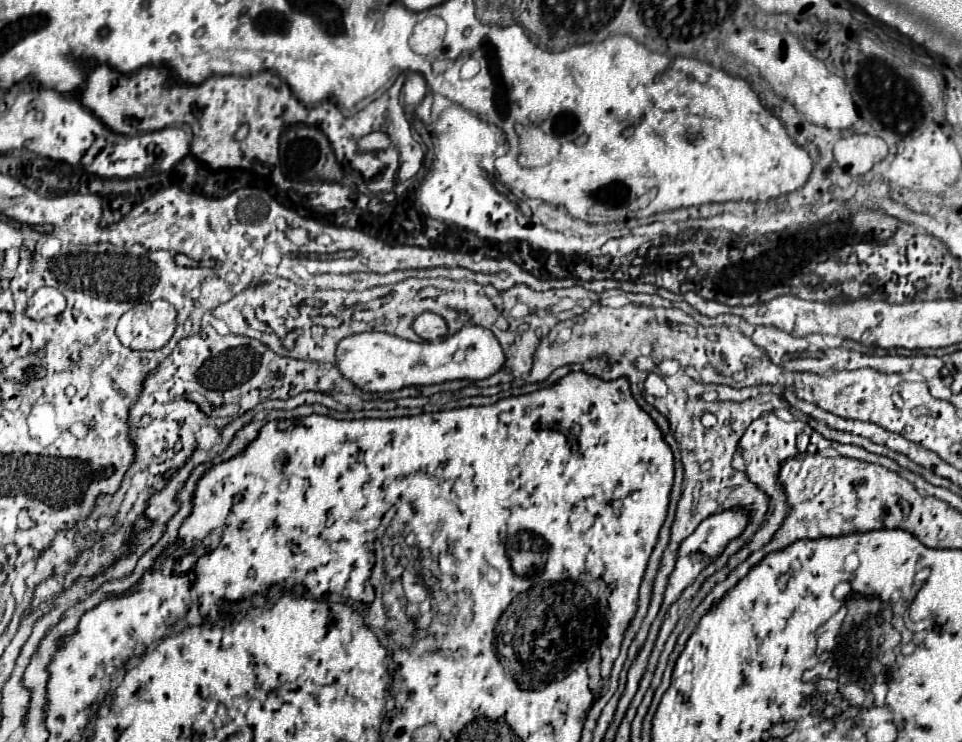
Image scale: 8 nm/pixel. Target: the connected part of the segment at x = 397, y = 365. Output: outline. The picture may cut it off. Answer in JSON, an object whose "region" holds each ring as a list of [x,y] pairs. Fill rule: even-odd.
{"region":[[[463,327],[453,337],[437,339],[433,343],[413,343],[383,331],[365,331],[347,335],[337,343],[337,367],[345,379],[365,393],[389,393],[411,385],[433,385],[453,379],[485,379],[501,369],[505,355],[491,335],[483,327]]]}

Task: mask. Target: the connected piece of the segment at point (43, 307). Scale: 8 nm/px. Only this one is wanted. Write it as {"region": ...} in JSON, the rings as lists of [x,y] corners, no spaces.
{"region":[[[41,287],[27,301],[25,315],[35,319],[35,321],[41,321],[41,319],[45,319],[49,315],[59,315],[63,311],[63,307],[65,307],[65,299],[57,289]]]}

